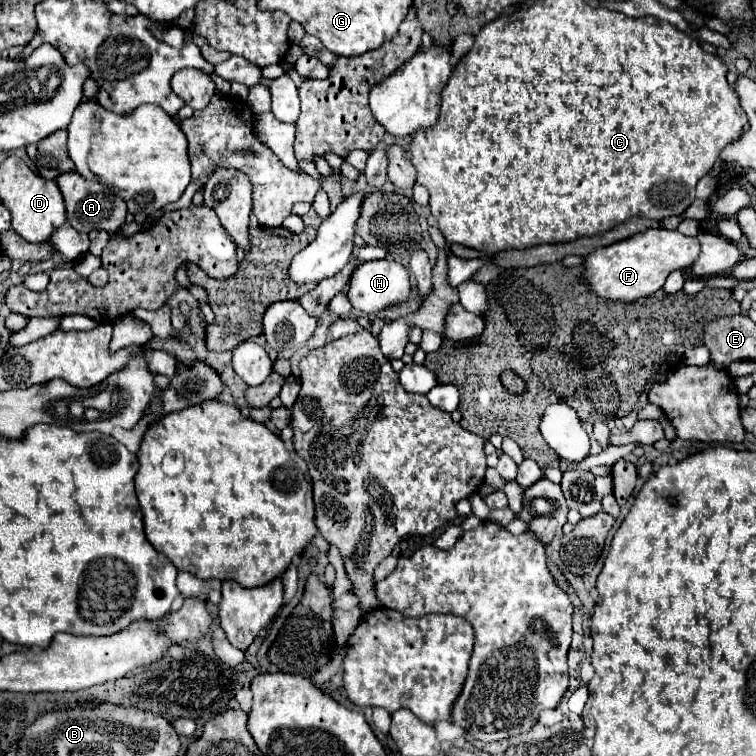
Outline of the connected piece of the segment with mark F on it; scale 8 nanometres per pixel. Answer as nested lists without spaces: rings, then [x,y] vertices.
[[[648,228],[646,232],[634,234],[632,238],[598,248],[584,256],[582,282],[602,298],[636,302],[660,290],[672,270],[688,268],[698,258],[698,252],[700,244],[696,238],[682,236],[678,230]]]

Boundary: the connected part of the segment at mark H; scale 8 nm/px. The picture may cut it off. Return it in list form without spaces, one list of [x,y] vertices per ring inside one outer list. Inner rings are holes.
[[[370,260],[362,262],[354,268],[350,282],[348,282],[348,300],[354,310],[360,310],[364,314],[374,314],[378,310],[384,310],[386,306],[404,302],[408,292],[410,292],[410,282],[408,282],[408,268],[402,266],[400,262],[394,260]]]

